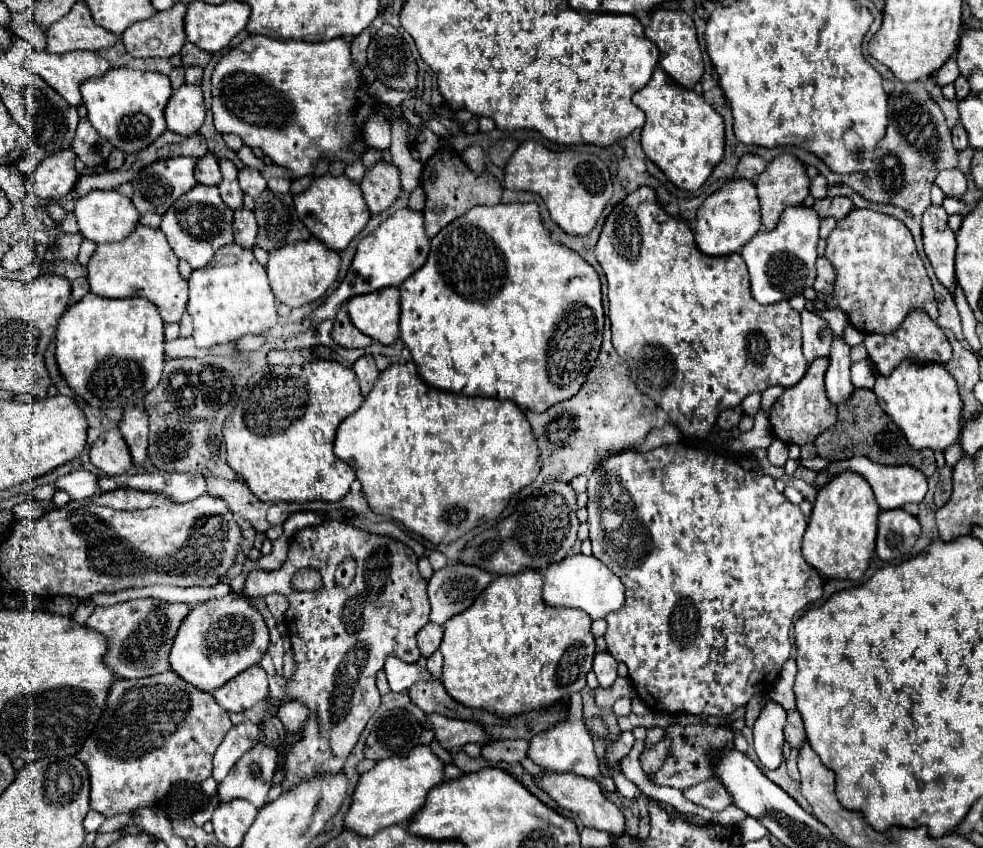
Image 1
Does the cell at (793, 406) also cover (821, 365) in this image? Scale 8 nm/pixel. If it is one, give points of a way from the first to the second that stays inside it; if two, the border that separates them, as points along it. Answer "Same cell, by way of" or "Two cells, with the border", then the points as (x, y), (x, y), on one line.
Same cell, by way of (798, 393), (816, 382)

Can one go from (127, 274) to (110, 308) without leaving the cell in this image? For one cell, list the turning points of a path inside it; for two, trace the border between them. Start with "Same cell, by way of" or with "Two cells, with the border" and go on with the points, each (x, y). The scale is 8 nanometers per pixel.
Two cells, with the border (90, 292), (110, 299), (144, 298), (156, 306), (165, 324)

